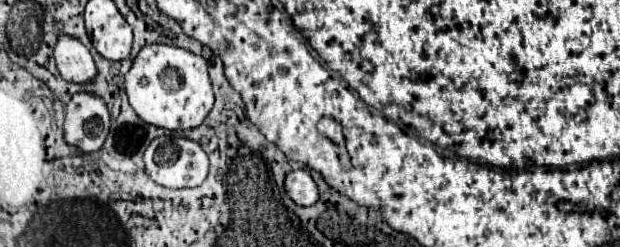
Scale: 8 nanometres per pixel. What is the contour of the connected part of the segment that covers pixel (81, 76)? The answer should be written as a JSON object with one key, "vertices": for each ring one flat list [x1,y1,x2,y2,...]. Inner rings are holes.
{"vertices":[[59,37,55,61,61,77,69,83,91,83,97,77,97,65,89,49,75,37]]}

